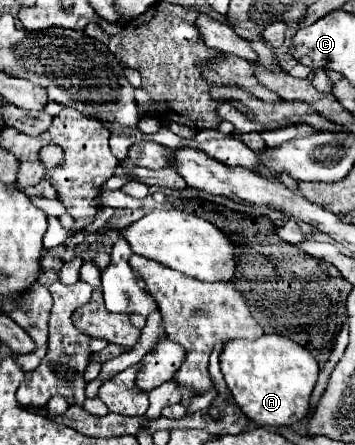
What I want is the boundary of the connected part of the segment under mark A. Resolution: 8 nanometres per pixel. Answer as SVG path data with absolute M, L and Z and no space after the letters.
M262 335L256 341L244 341L244 339L230 341L220 353L220 369L224 373L228 389L234 395L236 405L244 411L244 415L256 421L258 425L272 425L272 427L292 425L308 413L310 395L318 379L318 361L304 347L280 335Z

